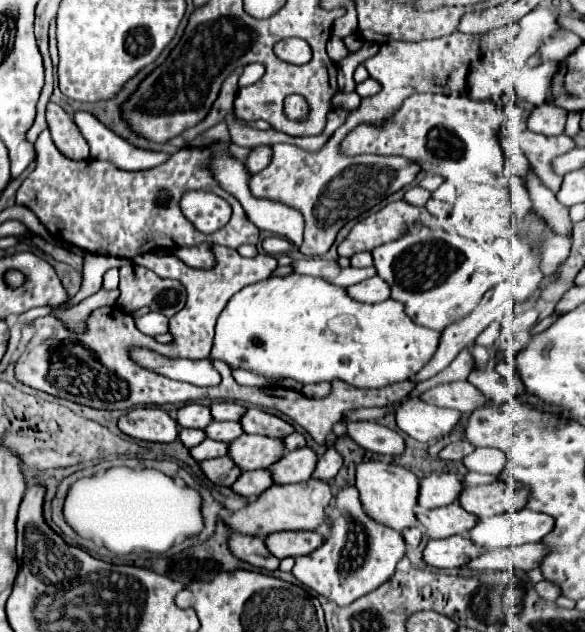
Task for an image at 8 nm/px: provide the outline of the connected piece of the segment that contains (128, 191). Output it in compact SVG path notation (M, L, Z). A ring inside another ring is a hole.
M48 128L34 142L34 150L36 168L20 186L18 204L30 208L52 236L84 252L134 256L178 246L198 246L202 242L218 242L228 248L258 242L260 230L246 218L240 202L222 190L208 170L208 148L182 148L168 162L140 172L126 172L112 166L112 162L100 160L74 162L54 146ZM191 190L218 194L232 206L232 220L218 234L206 236L184 218L180 198Z

